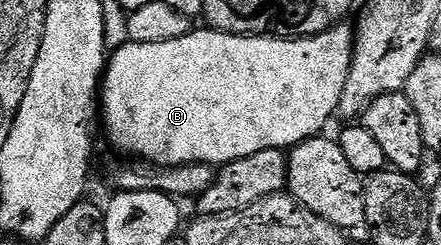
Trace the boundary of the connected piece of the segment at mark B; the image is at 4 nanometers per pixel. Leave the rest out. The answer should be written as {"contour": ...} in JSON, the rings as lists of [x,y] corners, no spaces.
{"contour":[[[347,24],[332,26],[331,29],[315,34],[311,38],[276,38],[274,36],[244,36],[241,34],[224,34],[214,28],[206,28],[207,30],[192,29],[191,33],[181,36],[177,40],[165,40],[165,44],[137,44],[133,41],[128,41],[122,48],[114,51],[108,57],[105,63],[105,69],[101,79],[101,122],[107,125],[107,134],[111,137],[111,142],[119,150],[124,150],[127,154],[132,154],[132,159],[142,160],[144,163],[150,163],[156,167],[172,167],[172,166],[189,166],[192,164],[202,164],[212,168],[226,166],[228,162],[244,158],[245,156],[253,156],[253,152],[261,152],[262,150],[281,150],[286,151],[288,148],[296,146],[298,142],[304,142],[307,138],[314,138],[322,135],[323,130],[327,126],[327,121],[332,117],[336,117],[339,109],[339,101],[341,100],[341,92],[345,88],[345,80],[349,76],[349,68],[351,67],[351,52],[355,48],[355,39],[353,37],[352,27]]]}

